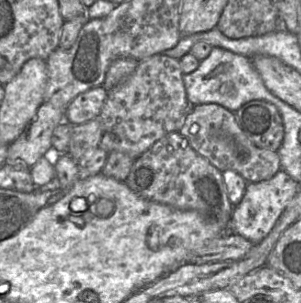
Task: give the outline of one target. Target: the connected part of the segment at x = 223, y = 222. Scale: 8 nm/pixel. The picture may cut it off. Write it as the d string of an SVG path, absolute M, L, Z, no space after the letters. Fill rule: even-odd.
M177 131L166 134L140 155L134 161L124 182L133 192L144 199L180 210L195 210L218 225L222 231L230 230L234 206L228 198L222 172L193 150L188 140Z

